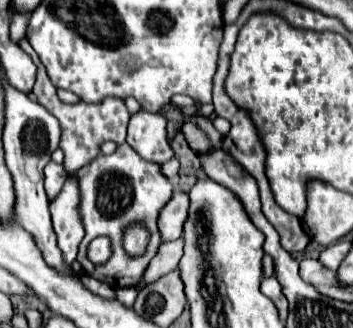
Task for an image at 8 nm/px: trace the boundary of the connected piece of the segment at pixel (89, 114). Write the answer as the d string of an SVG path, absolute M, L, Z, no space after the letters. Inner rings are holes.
M28 38L20 40L20 48L24 52L30 54L30 58L34 60L34 64L38 66L38 74L36 74L36 84L32 94L36 96L36 100L58 118L60 128L62 128L62 140L60 140L60 148L64 152L64 168L68 170L68 174L74 174L76 170L80 170L82 166L86 166L88 162L92 162L98 154L100 154L100 146L106 140L114 140L116 144L122 144L126 140L126 126L128 126L128 118L130 112L126 110L124 102L120 98L106 98L104 102L98 104L88 104L88 102L78 102L78 104L64 104L58 96L56 96L56 88L52 86L52 82L48 82L48 74L44 70L44 66L40 64L38 54L32 50Z

